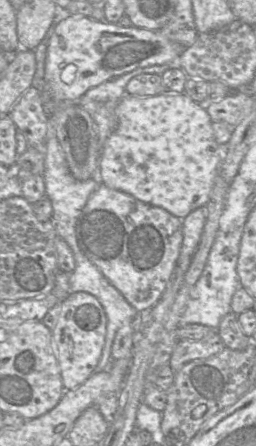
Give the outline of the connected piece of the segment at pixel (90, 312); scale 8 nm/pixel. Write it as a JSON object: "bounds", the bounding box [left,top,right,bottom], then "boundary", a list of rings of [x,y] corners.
{"bounds":[52,292,107,390],"boundary":[[[87,292],[71,293],[62,303],[57,324],[52,330],[53,344],[58,361],[62,384],[65,390],[73,390],[82,385],[96,371],[105,344],[107,318],[96,297]]]}

